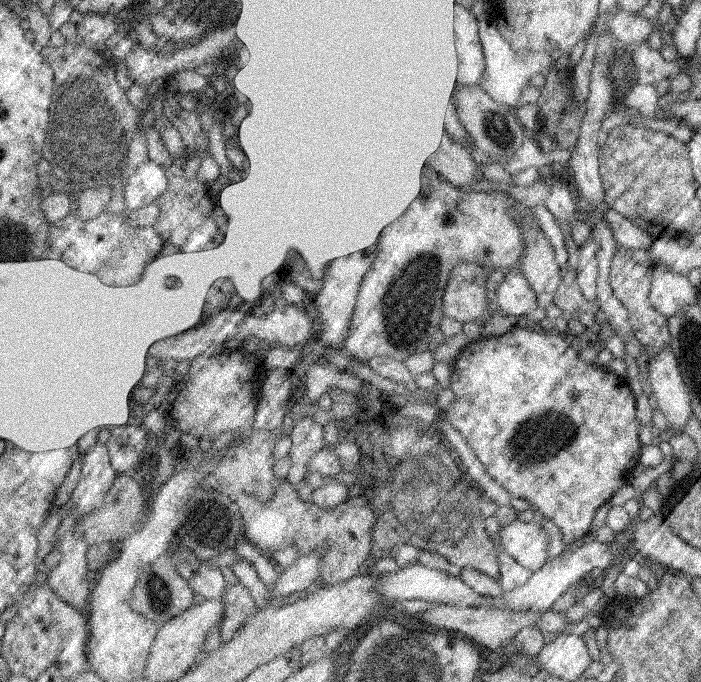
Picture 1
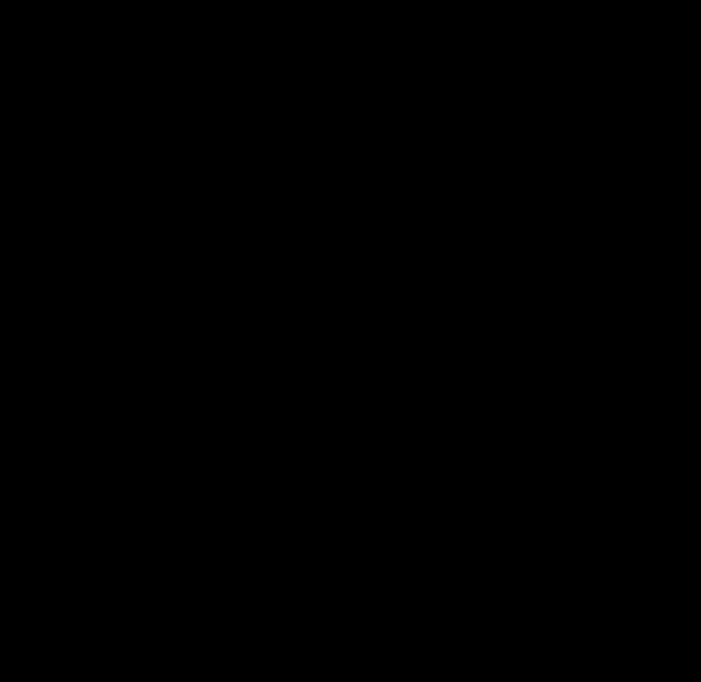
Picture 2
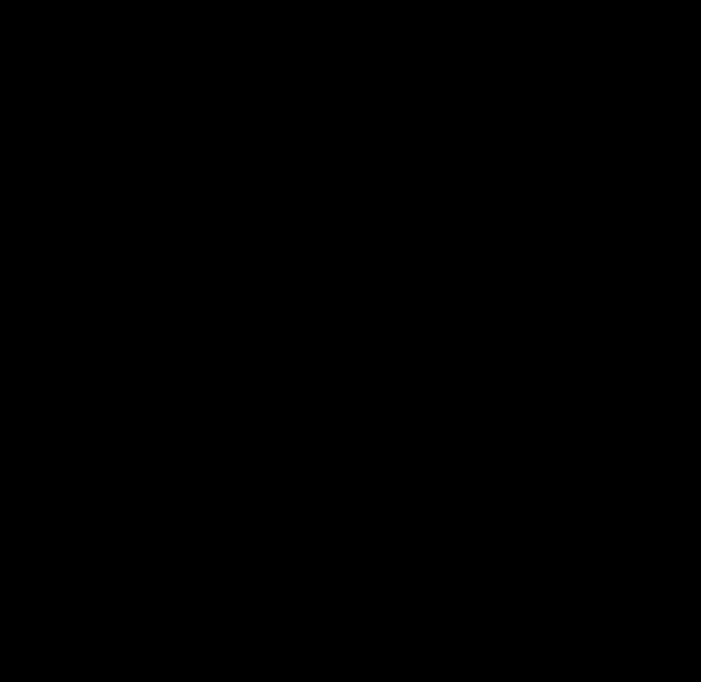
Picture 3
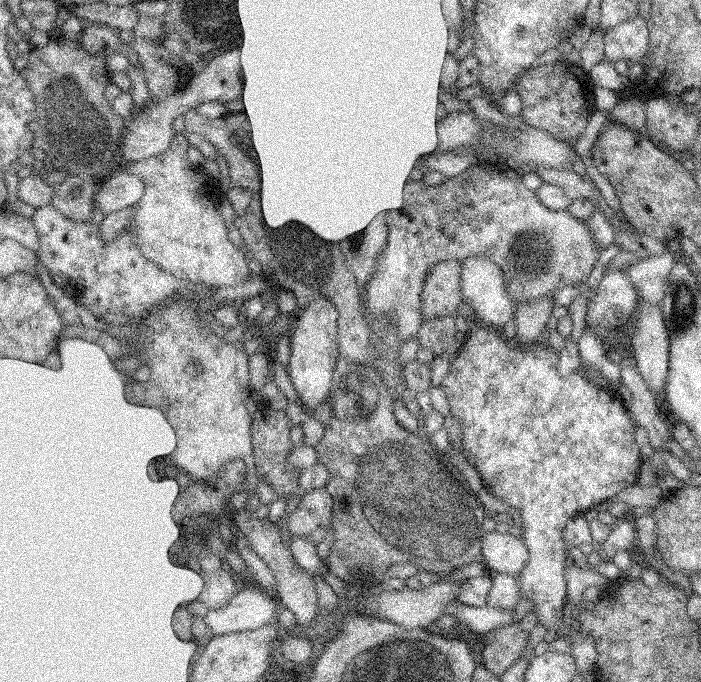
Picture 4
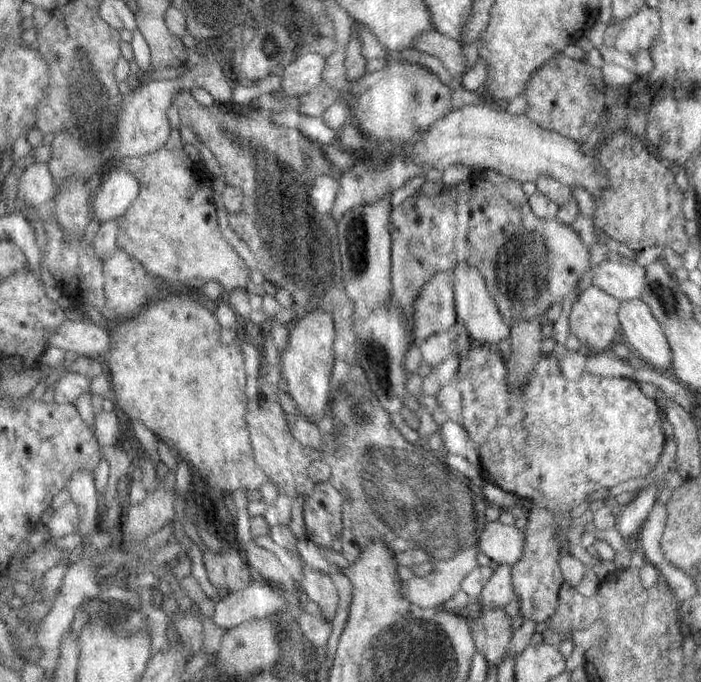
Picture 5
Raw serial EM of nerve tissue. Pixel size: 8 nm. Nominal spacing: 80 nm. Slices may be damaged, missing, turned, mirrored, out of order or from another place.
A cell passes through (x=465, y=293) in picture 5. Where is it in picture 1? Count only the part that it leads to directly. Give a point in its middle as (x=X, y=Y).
(x=515, y=297)

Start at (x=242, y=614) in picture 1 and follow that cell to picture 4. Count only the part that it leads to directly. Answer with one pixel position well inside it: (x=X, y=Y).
(x=215, y=590)

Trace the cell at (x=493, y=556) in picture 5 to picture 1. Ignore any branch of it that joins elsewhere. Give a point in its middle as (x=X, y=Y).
(x=528, y=543)

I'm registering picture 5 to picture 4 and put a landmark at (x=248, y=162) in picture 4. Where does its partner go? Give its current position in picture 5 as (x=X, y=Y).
(x=238, y=160)

